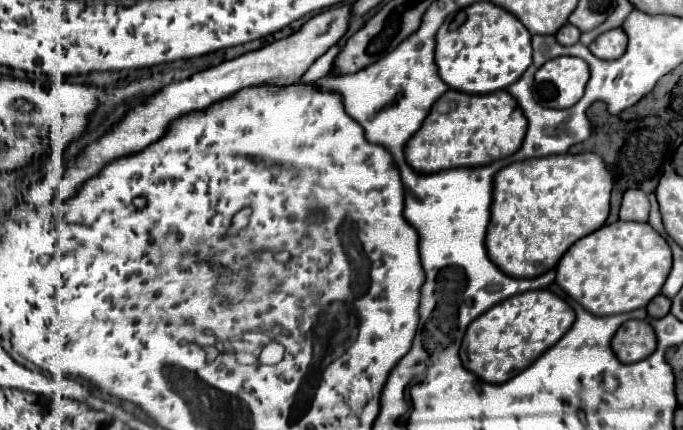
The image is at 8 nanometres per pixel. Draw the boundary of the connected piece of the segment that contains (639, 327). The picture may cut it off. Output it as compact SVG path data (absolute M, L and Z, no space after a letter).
M628 320L612 338L612 350L624 364L640 362L656 350L656 332L646 320Z

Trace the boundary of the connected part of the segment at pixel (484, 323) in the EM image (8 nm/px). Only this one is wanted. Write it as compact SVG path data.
M530 290L506 298L468 326L460 348L462 364L480 380L502 384L526 370L540 354L554 346L568 332L574 318L574 310L550 290Z

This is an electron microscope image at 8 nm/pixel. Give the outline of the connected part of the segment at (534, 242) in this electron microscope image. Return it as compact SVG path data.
M594 152L552 154L504 166L494 176L492 218L486 234L490 260L514 278L534 278L552 270L576 240L606 222L612 184L612 174Z

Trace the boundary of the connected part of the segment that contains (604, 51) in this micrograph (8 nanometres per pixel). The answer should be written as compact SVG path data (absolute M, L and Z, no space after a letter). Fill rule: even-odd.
M616 28L616 30L608 30L600 34L588 48L596 58L614 60L626 52L626 44L628 44L626 32L622 28Z

